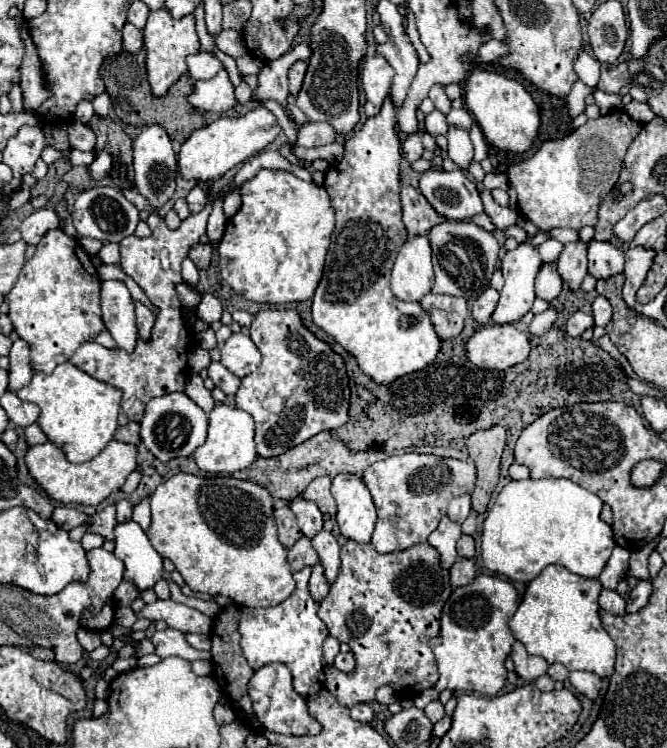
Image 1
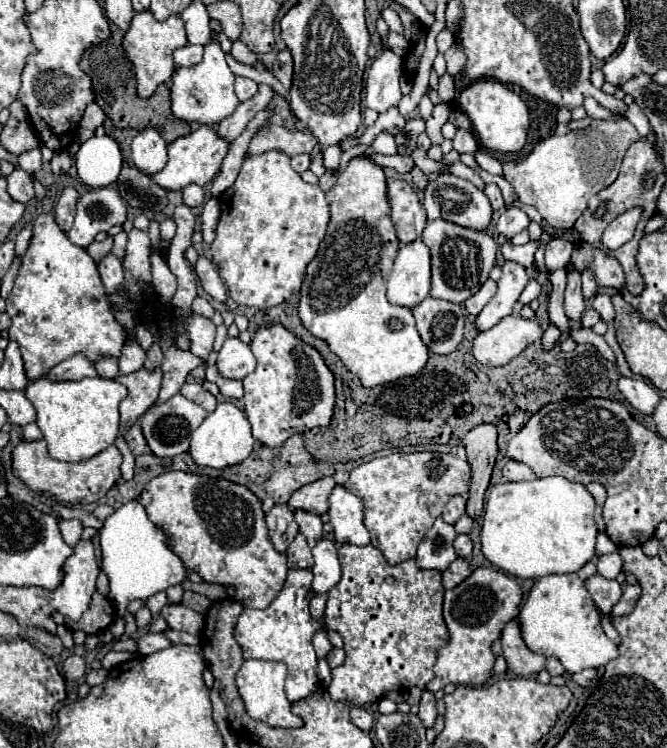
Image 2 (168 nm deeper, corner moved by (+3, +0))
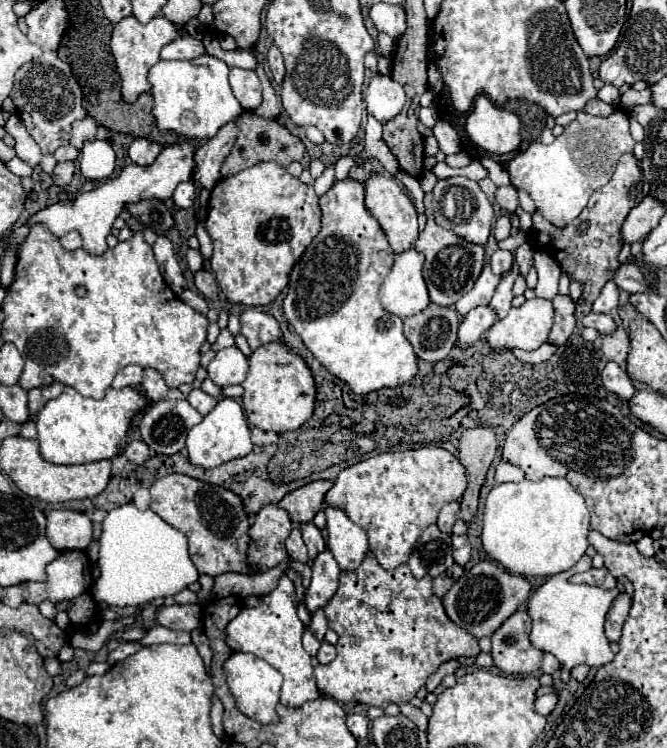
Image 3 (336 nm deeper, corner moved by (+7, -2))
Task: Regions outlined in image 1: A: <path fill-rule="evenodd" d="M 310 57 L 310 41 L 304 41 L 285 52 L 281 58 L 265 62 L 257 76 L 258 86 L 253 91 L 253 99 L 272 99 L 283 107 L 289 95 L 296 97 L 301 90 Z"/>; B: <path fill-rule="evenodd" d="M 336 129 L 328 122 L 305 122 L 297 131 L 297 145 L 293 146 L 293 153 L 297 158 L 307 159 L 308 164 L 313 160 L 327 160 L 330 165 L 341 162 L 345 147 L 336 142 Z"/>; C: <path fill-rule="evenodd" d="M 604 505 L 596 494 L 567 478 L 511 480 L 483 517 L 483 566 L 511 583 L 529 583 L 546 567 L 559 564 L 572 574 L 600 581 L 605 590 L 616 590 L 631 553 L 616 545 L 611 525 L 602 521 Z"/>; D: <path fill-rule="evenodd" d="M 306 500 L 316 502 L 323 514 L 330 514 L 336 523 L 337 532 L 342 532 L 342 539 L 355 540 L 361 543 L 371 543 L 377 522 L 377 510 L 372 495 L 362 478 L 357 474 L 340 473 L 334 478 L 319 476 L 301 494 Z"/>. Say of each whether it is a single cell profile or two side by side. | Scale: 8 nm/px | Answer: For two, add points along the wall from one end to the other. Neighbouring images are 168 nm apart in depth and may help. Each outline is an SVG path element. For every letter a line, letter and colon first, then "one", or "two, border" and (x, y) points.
A: two, border (306, 61), (298, 60), (287, 72), (286, 81), (289, 94)
B: two, border (335, 142), (332, 141), (315, 147), (297, 145)
C: two, border (616, 545), (607, 562), (597, 579)
D: two, border (331, 479), (330, 492), (336, 505), (336, 514), (333, 518)

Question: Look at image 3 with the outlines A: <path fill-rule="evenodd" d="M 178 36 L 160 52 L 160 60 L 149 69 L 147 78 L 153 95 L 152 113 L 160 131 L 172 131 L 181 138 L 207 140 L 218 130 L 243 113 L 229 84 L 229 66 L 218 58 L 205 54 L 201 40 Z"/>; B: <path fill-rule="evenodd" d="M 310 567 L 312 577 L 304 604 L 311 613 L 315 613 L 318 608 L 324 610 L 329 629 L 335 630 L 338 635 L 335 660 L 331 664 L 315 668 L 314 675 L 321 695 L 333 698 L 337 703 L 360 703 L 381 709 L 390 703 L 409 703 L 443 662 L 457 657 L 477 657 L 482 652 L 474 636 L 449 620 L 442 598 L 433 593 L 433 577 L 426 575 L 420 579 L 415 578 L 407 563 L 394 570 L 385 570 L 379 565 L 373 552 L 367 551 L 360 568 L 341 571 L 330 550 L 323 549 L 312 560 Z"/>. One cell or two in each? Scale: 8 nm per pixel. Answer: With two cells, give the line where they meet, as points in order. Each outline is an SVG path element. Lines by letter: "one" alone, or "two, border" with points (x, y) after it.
A: two, border (205, 55), (201, 54), (185, 61), (179, 59), (160, 59)
B: two, border (341, 571), (337, 587), (322, 609)

